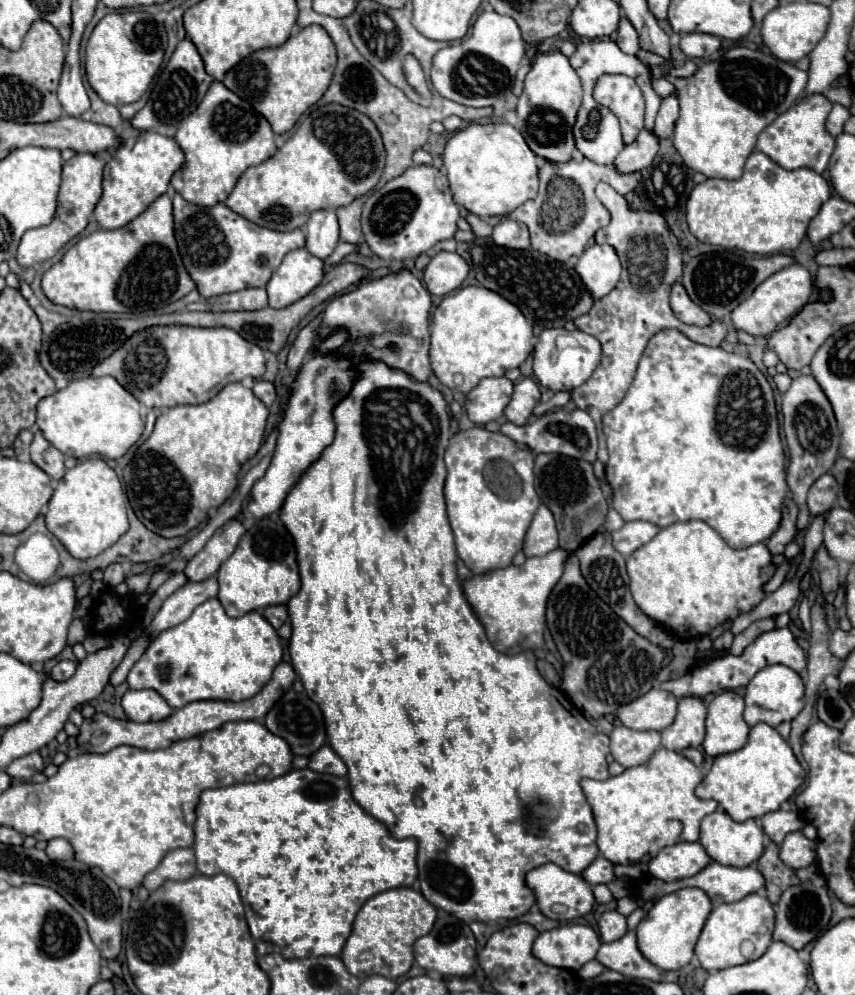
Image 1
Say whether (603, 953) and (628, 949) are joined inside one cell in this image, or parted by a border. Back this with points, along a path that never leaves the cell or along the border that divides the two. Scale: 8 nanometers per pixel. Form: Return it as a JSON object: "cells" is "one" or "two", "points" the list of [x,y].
{"cells":"one","points":[[615,952]]}

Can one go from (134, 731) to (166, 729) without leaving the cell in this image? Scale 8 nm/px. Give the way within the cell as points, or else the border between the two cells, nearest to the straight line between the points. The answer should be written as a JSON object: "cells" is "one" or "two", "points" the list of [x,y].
{"cells":"one","points":[[153,727]]}

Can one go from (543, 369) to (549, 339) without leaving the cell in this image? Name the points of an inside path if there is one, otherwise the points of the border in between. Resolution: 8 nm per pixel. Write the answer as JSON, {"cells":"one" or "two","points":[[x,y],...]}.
{"cells":"one","points":[[543,354]]}

